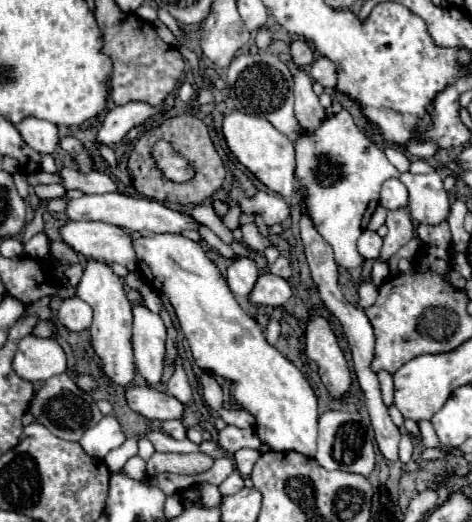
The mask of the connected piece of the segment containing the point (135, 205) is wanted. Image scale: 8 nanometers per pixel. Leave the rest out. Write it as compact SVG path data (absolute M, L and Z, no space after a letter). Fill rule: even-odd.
M122 193L82 195L76 199L68 199L64 213L70 221L104 221L104 223L112 223L112 225L118 225L128 231L148 229L154 233L180 233L182 229L196 229L198 227L198 223L192 217L178 213L158 201L152 201L146 197L130 197L130 195L122 195Z

